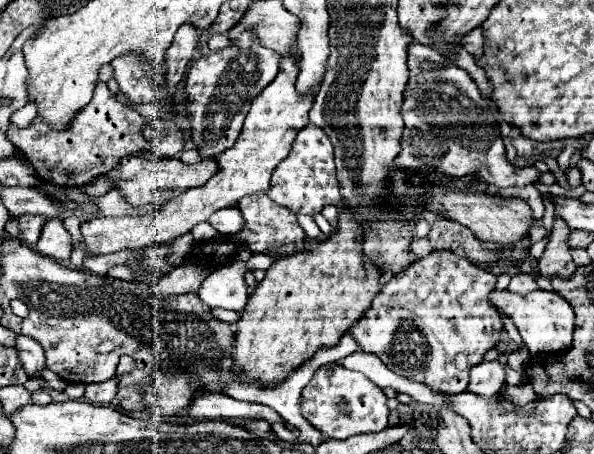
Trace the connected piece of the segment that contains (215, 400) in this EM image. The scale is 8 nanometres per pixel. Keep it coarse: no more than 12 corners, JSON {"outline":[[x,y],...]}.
{"outline":[[203,392],[191,402],[193,420],[267,420],[283,424],[269,406]]}

